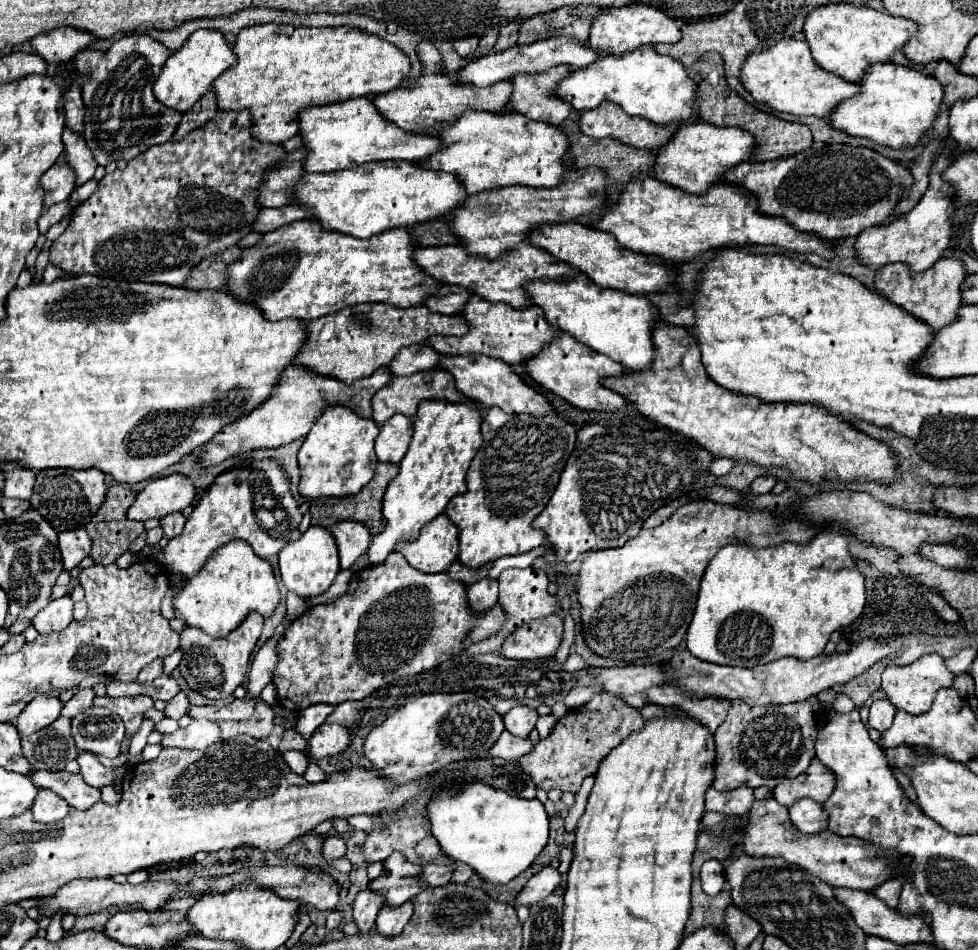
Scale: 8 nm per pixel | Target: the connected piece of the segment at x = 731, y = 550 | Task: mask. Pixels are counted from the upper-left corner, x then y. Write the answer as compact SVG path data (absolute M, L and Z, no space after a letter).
M821 531L811 543L779 543L771 547L753 547L747 543L731 543L709 561L701 579L699 599L685 643L687 649L707 663L755 667L777 661L781 657L811 659L823 653L829 635L839 627L853 623L865 607L863 575L847 551L847 539L839 533Z

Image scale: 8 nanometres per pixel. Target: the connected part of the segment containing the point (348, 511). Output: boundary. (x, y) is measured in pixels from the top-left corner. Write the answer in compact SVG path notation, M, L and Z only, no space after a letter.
M377 463L377 469L375 469L375 477L357 493L357 495L351 495L351 497L317 497L317 499L311 499L309 505L311 505L311 523L313 525L325 525L325 527L331 527L339 521L345 521L345 519L351 519L351 521L359 521L363 523L371 535L379 533L383 529L383 515L381 515L381 499L383 499L383 493L389 485L389 481L399 473L399 465L393 465L393 463Z

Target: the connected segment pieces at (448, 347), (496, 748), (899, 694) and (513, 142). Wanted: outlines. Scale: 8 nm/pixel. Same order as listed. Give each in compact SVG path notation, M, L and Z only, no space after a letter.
M479 295L471 297L463 317L467 319L471 333L463 337L431 337L427 343L435 347L441 355L471 355L481 353L487 357L495 357L505 361L511 367L523 367L531 357L539 355L545 345L549 345L561 331L555 329L545 317L543 309L537 305L529 309L515 309L507 303L491 303L481 299Z
M503 731L499 741L495 741L495 745L491 747L489 757L499 757L505 761L517 761L519 757L523 757L531 749L533 749L533 743L529 739L521 739L521 737L515 737L515 735Z
M923 655L923 657L919 657L919 661L915 661L911 665L903 665L903 667L889 665L883 671L881 689L887 693L887 697L893 701L893 705L897 709L919 715L919 713L925 713L931 707L931 701L935 699L937 689L951 685L953 679L955 679L955 675L945 667L943 657L939 657L939 655Z
M469 111L463 113L453 127L447 125L439 131L439 139L443 139L445 149L427 157L421 165L427 169L455 173L471 195L509 185L555 187L563 183L567 173L565 155L569 153L569 141L565 133L561 133L559 127L531 121L521 113L497 115L487 111Z

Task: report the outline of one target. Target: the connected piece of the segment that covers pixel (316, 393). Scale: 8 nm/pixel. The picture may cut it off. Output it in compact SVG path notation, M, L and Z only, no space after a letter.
M289 365L283 375L281 375L281 383L279 387L273 391L273 395L259 405L253 413L249 413L247 417L225 425L203 449L203 455L199 457L199 461L203 465L215 465L225 461L231 455L239 455L251 449L259 449L259 447L281 447L287 445L295 439L305 437L313 423L323 415L323 411L329 405L345 405L349 409L353 409L357 415L361 417L371 417L373 409L371 409L371 397L377 393L377 389L385 387L389 381L393 379L389 369L377 369L371 377L359 379L355 383L351 383L351 387L335 377L327 377L327 375L317 375L315 371L309 371L305 367L299 365Z

